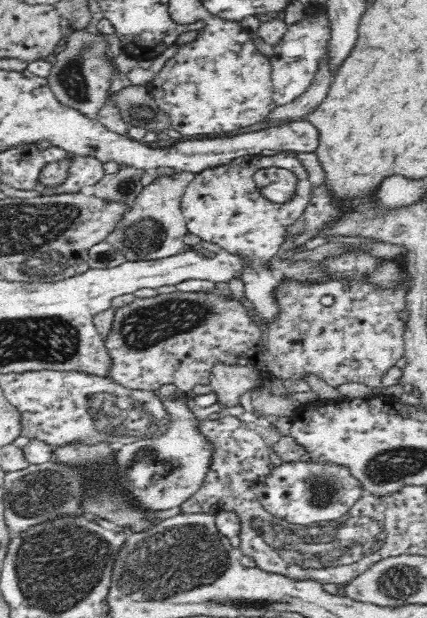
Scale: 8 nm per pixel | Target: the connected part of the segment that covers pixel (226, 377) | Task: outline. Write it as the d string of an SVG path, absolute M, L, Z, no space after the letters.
M215 363L211 367L209 377L210 388L219 397L218 403L225 407L240 405L239 398L243 393L255 386L261 386L265 377L249 365L231 365L230 363Z

